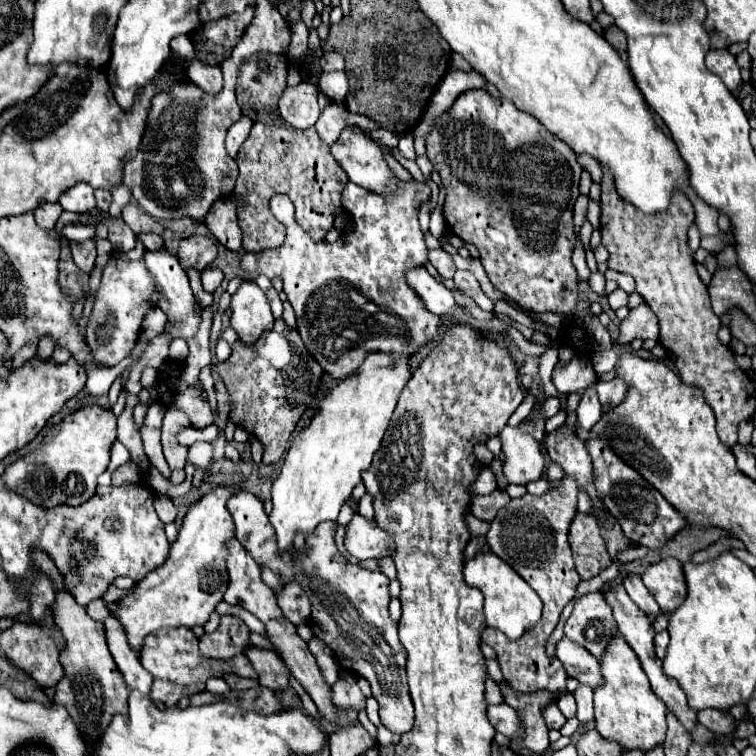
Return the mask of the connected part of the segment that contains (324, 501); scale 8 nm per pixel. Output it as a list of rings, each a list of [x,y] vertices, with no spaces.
[[[371,351],[367,353],[365,361],[357,367],[357,371],[341,379],[319,403],[317,415],[311,419],[311,423],[305,429],[297,433],[297,437],[293,439],[287,451],[281,475],[273,481],[273,491],[271,491],[273,511],[269,513],[269,521],[277,533],[279,549],[283,551],[289,549],[293,545],[293,537],[297,531],[309,535],[319,523],[337,519],[341,505],[349,499],[353,487],[361,483],[361,473],[371,465],[371,459],[379,449],[385,429],[389,427],[399,391],[407,385],[409,379],[411,379],[411,369],[407,357],[395,359],[391,353]]]

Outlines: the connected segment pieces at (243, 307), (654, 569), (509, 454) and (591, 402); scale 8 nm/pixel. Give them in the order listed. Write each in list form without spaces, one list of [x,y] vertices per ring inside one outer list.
[[[243,281],[231,297],[231,327],[237,337],[247,345],[253,345],[263,331],[273,329],[273,321],[271,307],[263,291],[259,291],[253,281]]]
[[[663,559],[657,565],[649,565],[643,573],[643,583],[655,597],[661,613],[675,611],[687,597],[683,565],[677,559]]]
[[[505,427],[499,433],[499,439],[503,443],[505,451],[505,465],[503,473],[509,483],[527,485],[531,481],[537,481],[545,473],[545,459],[541,455],[539,443],[523,433],[519,427]]]
[[[599,377],[583,389],[581,403],[577,407],[577,419],[583,425],[583,429],[587,429],[587,431],[601,419],[601,403],[595,393],[595,383],[599,383]]]

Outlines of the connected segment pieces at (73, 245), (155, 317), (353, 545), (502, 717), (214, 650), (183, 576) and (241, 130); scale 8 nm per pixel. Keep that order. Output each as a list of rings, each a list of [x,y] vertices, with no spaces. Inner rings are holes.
[[[87,239],[87,241],[83,241],[83,243],[71,241],[71,243],[69,243],[69,249],[71,249],[71,255],[73,255],[75,265],[79,265],[81,271],[91,273],[91,271],[93,271],[93,265],[95,265],[95,257],[97,257],[95,239]]]
[[[153,307],[151,311],[147,311],[147,315],[145,315],[145,319],[143,319],[141,335],[147,337],[147,339],[155,337],[159,331],[163,331],[165,321],[167,321],[167,315],[165,315],[159,307]]]
[[[353,515],[353,519],[347,523],[345,547],[357,559],[377,559],[391,555],[391,539],[387,539],[387,533],[379,531],[375,521],[369,523],[361,515]]]
[[[507,703],[489,705],[487,715],[489,715],[489,721],[497,733],[505,735],[507,739],[523,739],[525,729],[523,729],[519,713],[513,707],[509,707]]]
[[[223,615],[217,631],[199,637],[201,653],[213,659],[231,659],[235,655],[241,655],[247,645],[249,629],[239,617],[233,615]]]
[[[225,483],[213,487],[207,495],[197,499],[189,507],[179,535],[175,543],[171,543],[165,563],[153,569],[143,581],[135,585],[133,593],[119,601],[119,609],[113,615],[123,623],[133,651],[141,649],[145,635],[155,633],[163,627],[195,627],[209,621],[209,615],[223,599],[229,583],[225,541],[229,541],[235,531],[231,513],[227,511],[225,503],[231,495],[239,491],[239,483]]]
[[[243,115],[243,117],[234,123],[227,131],[225,147],[229,156],[234,160],[237,158],[241,143],[247,139],[247,135],[249,135],[249,131],[251,131],[251,125],[253,125],[253,121]]]

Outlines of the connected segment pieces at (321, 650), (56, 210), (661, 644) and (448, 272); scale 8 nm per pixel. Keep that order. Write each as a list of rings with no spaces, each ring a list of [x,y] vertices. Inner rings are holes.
[[[317,637],[312,638],[307,642],[307,646],[316,659],[320,667],[323,679],[327,685],[332,686],[338,679],[339,664],[335,659],[333,652],[326,644]]]
[[[41,203],[41,205],[35,209],[35,221],[37,221],[43,229],[53,229],[61,213],[63,213],[63,207],[59,207],[59,203]]]
[[[667,631],[657,633],[657,635],[655,635],[655,651],[657,651],[657,657],[659,657],[659,659],[665,659],[667,645],[669,645],[669,633],[667,633]]]
[[[441,247],[439,249],[429,249],[427,261],[437,269],[437,273],[443,279],[453,279],[453,275],[455,275],[455,263],[453,263],[453,259],[451,259],[451,255],[447,251],[443,251]]]

